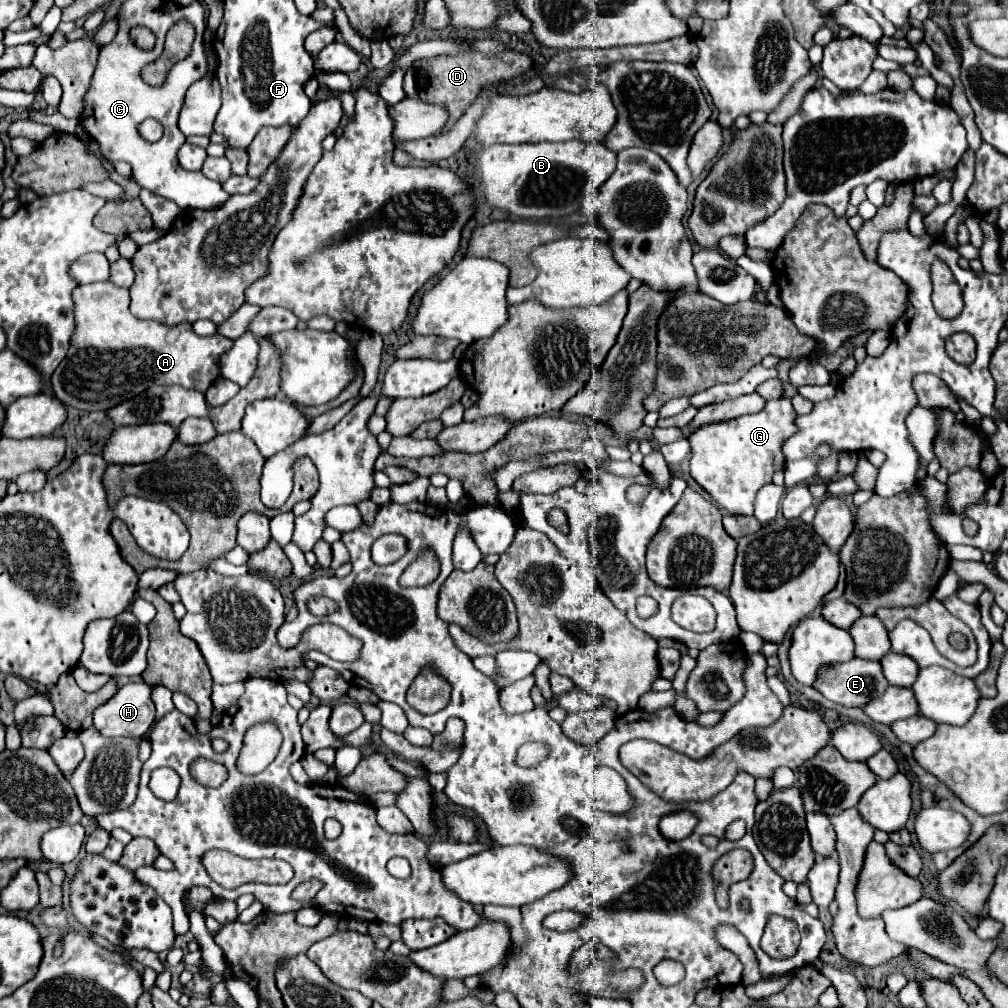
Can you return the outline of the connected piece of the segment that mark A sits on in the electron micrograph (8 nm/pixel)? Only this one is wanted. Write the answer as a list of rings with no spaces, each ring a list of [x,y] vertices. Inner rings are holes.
[[[96,282],[84,284],[74,290],[74,316],[76,316],[76,332],[70,342],[68,356],[60,362],[56,372],[52,374],[52,390],[60,402],[66,406],[74,406],[78,410],[110,410],[120,402],[134,398],[138,392],[148,390],[152,384],[160,386],[184,386],[206,392],[208,386],[220,376],[220,358],[226,350],[232,348],[232,340],[222,334],[214,336],[198,336],[192,330],[192,324],[176,324],[164,326],[156,320],[140,320],[128,310],[130,294],[128,288],[120,288],[112,282]]]

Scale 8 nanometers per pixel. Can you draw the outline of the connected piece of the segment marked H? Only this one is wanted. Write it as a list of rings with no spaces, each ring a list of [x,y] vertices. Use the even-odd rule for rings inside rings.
[[[128,682],[106,704],[94,710],[94,726],[108,738],[140,738],[152,724],[154,710],[152,686],[146,682]]]

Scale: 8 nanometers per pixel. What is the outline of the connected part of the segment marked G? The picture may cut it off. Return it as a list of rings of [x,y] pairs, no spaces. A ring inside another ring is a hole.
[[[788,398],[770,400],[764,410],[752,416],[740,416],[728,422],[716,422],[712,426],[702,426],[700,430],[692,430],[694,434],[688,436],[692,446],[692,458],[690,458],[690,474],[692,478],[714,498],[718,506],[728,510],[730,514],[744,514],[750,516],[754,512],[754,498],[756,492],[772,482],[772,474],[780,468],[784,468],[784,456],[782,456],[782,444],[796,434],[796,412],[792,408],[792,402]]]

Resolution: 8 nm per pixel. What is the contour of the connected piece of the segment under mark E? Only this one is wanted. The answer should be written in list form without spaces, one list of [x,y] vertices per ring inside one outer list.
[[[852,658],[846,664],[828,666],[820,672],[814,688],[842,706],[866,706],[888,688],[880,662]]]

